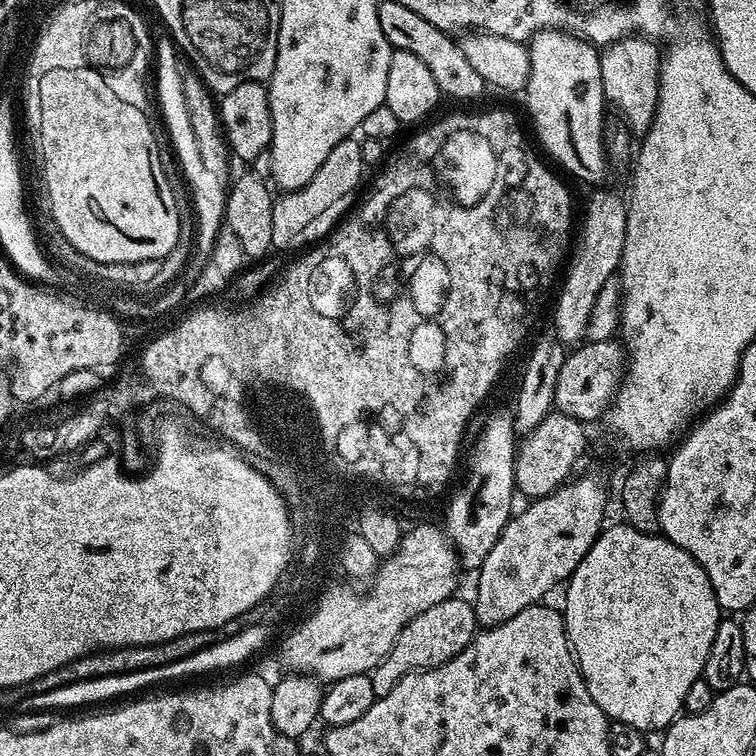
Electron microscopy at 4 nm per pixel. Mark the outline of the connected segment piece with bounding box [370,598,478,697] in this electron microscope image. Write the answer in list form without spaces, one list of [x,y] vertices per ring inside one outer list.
[[[449,598],[438,602],[430,606],[430,610],[421,611],[405,624],[392,649],[380,659],[379,664],[370,673],[376,697],[385,696],[406,674],[445,664],[472,641],[478,631],[476,609],[469,601],[467,604],[464,600],[456,599]]]

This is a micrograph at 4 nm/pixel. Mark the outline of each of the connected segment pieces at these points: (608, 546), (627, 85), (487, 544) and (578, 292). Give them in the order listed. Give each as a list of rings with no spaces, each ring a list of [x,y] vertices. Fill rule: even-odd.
[[[627,522],[619,523],[613,528],[605,527],[601,531],[588,553],[582,558],[582,562],[578,562],[578,566],[568,577],[566,587],[563,589],[565,590],[564,604],[562,603],[564,629],[568,635],[568,643],[572,645],[572,654],[576,657],[576,665],[579,666],[582,678],[586,682],[586,690],[590,690],[590,698],[598,702],[598,706],[604,711],[609,721],[626,722],[628,726],[634,726],[645,734],[656,731],[659,733],[667,729],[668,725],[681,715],[686,690],[690,690],[690,686],[694,686],[694,682],[701,677],[704,663],[710,654],[710,646],[714,642],[714,634],[722,619],[722,609],[716,601],[716,591],[710,586],[710,578],[706,578],[706,570],[702,570],[700,563],[690,554],[686,554],[686,550],[682,550],[662,534],[639,532],[637,528],[630,527]]]
[[[629,34],[607,45],[600,52],[600,69],[604,98],[625,116],[627,127],[633,133],[643,134],[652,124],[656,112],[656,86],[660,72],[661,53],[651,44],[651,39],[639,34]]]
[[[508,410],[494,413],[470,450],[466,480],[448,504],[444,522],[445,535],[457,551],[463,569],[465,566],[470,572],[480,568],[513,515],[517,447],[518,433],[513,413]]]
[[[604,188],[589,198],[588,205],[584,208],[584,221],[580,224],[580,237],[577,240],[575,237],[567,261],[568,273],[564,276],[564,285],[556,296],[556,309],[552,312],[551,327],[564,342],[579,341],[584,336],[584,328],[599,290],[604,282],[617,275],[626,236],[627,217],[628,206],[623,195],[620,197],[618,193]]]

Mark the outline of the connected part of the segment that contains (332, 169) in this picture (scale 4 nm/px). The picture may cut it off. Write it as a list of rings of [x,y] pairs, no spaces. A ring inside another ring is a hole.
[[[349,138],[338,142],[338,146],[330,150],[326,162],[318,166],[318,174],[314,174],[314,178],[310,178],[306,186],[285,191],[280,194],[280,197],[279,195],[275,197],[272,206],[272,248],[304,250],[325,239],[349,215],[350,209],[357,203],[356,191],[359,190],[360,179],[364,175],[366,175],[366,169],[362,162],[360,140]],[[348,207],[350,207],[349,212]]]

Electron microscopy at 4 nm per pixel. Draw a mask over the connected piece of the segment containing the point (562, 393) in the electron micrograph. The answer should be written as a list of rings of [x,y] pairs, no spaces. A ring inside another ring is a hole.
[[[615,339],[602,342],[584,342],[567,353],[554,385],[555,411],[581,422],[596,420],[609,411],[626,366],[623,345]],[[584,344],[584,345],[583,345]]]

